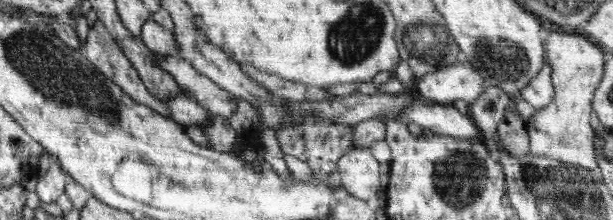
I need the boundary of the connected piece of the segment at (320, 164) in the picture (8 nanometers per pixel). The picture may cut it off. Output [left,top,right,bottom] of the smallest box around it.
[275,117,356,182]

